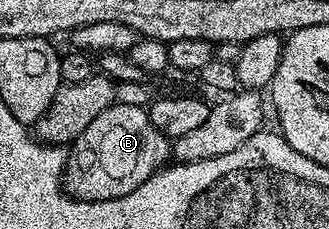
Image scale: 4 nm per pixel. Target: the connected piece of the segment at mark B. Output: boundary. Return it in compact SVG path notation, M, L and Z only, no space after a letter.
M116 103L101 111L70 146L65 157L65 189L80 201L112 201L137 191L172 157L172 138L153 127L146 108Z

